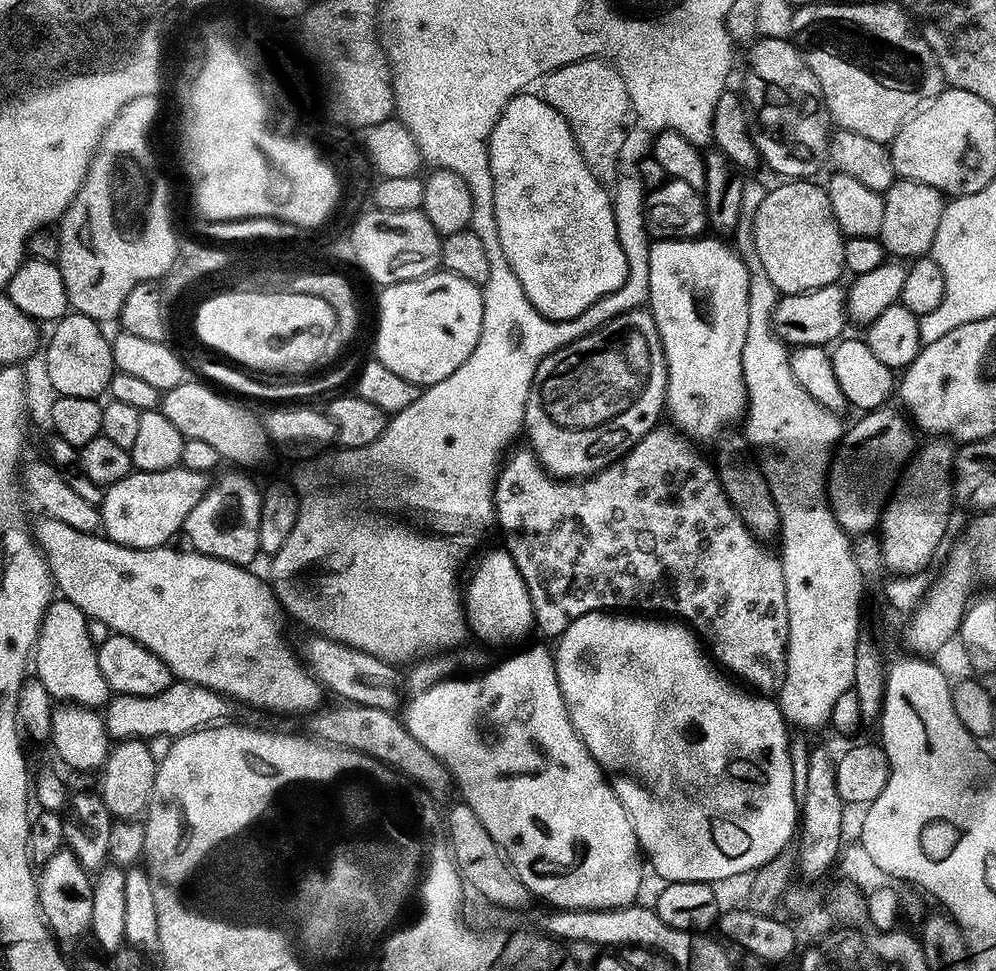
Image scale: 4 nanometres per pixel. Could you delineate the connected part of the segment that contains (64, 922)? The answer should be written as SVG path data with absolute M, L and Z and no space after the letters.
M67 850L53 854L39 869L36 893L40 913L44 915L49 930L61 945L76 944L84 935L89 935L94 914L92 881L93 877L81 866L78 858L74 858L74 854Z

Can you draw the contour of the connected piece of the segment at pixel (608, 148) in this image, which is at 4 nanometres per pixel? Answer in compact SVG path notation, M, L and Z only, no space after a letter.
M580 64L580 68L568 68L568 72L557 70L556 76L546 81L548 96L544 100L569 124L585 162L594 173L604 169L604 174L616 176L612 160L616 160L616 152L624 144L624 120L628 120L628 92L616 80L616 72L604 68L604 64Z

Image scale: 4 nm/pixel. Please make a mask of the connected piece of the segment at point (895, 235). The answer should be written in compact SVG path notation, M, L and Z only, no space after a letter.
M897 179L896 183L883 193L883 197L886 215L882 218L882 230L878 239L884 243L885 253L892 258L927 257L932 250L934 234L938 234L938 222L942 222L945 193L922 182Z

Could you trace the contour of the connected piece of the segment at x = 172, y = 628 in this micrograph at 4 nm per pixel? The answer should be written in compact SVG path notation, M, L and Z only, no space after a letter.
M41 515L39 519L40 521L36 525L31 525L30 535L43 554L45 563L48 564L48 572L52 575L55 591L63 599L74 602L74 606L78 606L78 610L82 610L85 616L104 622L115 635L125 636L142 646L146 646L146 650L150 650L150 654L162 658L162 662L166 662L166 666L171 670L177 681L209 688L219 692L222 696L228 697L229 701L236 703L237 700L238 703L245 704L248 708L257 708L260 712L285 712L288 716L296 716L299 712L315 713L321 707L319 704L323 702L324 696L326 697L325 689L316 681L316 677L308 671L308 667L298 655L297 649L295 647L291 648L288 645L287 638L280 633L280 620L276 615L281 615L282 609L277 601L276 593L272 591L272 585L265 577L263 580L262 577L255 576L251 572L253 570L251 567L231 564L213 556L203 556L201 552L195 550L183 552L180 548L172 548L173 546L127 548L121 544L115 544L112 540L96 532L74 530L74 526L66 526L66 522L58 522L46 515Z

